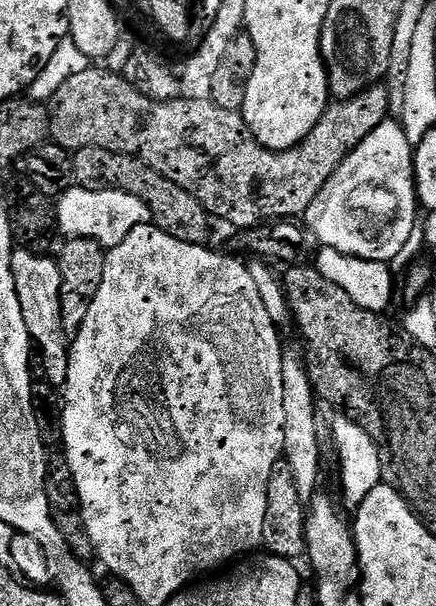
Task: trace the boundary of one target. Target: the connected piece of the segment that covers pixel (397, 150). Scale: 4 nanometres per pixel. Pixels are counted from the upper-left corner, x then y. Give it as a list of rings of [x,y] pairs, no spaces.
[[[387,119],[357,145],[342,161],[342,166],[324,183],[304,214],[304,225],[319,241],[319,246],[334,248],[336,251],[357,260],[393,262],[404,242],[411,238],[414,227],[414,149],[405,137],[397,120]]]

